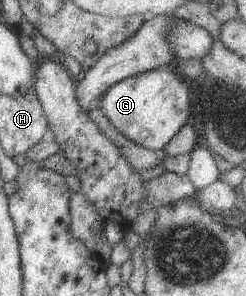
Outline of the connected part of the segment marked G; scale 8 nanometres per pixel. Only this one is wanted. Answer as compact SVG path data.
M158 67L109 86L96 101L104 116L128 140L151 151L162 151L188 116L186 81L172 67Z

